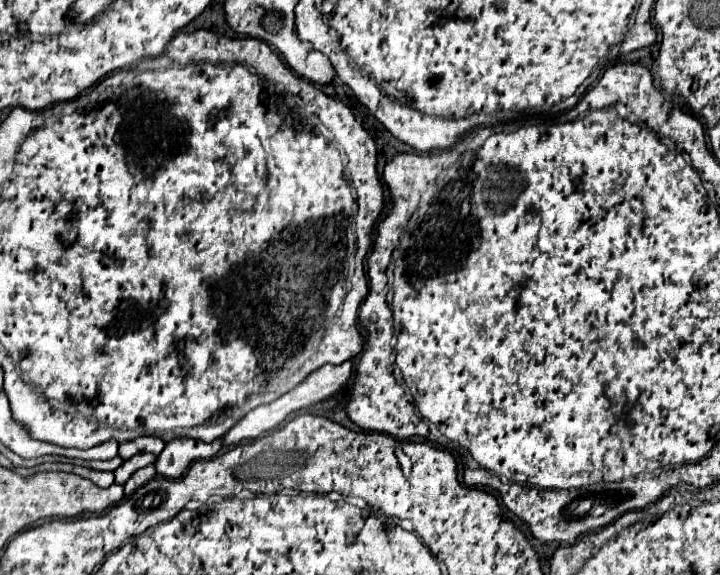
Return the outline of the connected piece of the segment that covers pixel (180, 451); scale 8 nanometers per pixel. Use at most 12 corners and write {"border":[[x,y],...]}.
{"border":[[179,438],[155,460],[157,474],[179,478],[193,460],[211,458],[221,440]]}

